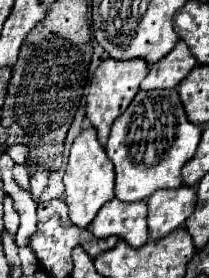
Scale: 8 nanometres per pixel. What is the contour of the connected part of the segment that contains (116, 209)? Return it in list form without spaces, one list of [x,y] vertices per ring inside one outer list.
[[[120,200],[106,202],[92,224],[92,234],[96,238],[118,236],[126,240],[132,248],[140,248],[148,242],[146,228],[146,202],[142,204],[122,204]]]

